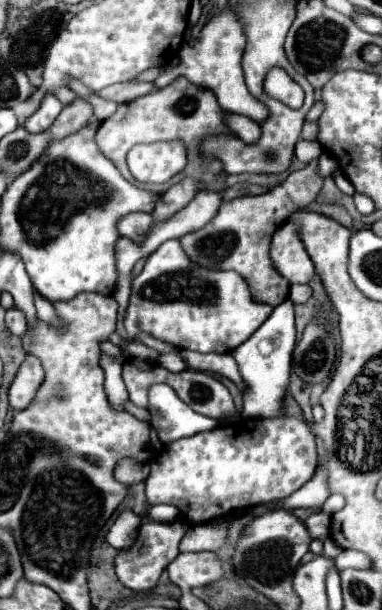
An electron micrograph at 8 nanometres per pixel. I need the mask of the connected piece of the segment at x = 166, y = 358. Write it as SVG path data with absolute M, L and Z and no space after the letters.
M174 349L172 353L162 353L162 355L158 357L158 363L160 363L162 367L166 367L168 371L176 371L176 373L186 369L186 363L184 363L184 359L182 359L182 355L180 355L178 349Z

